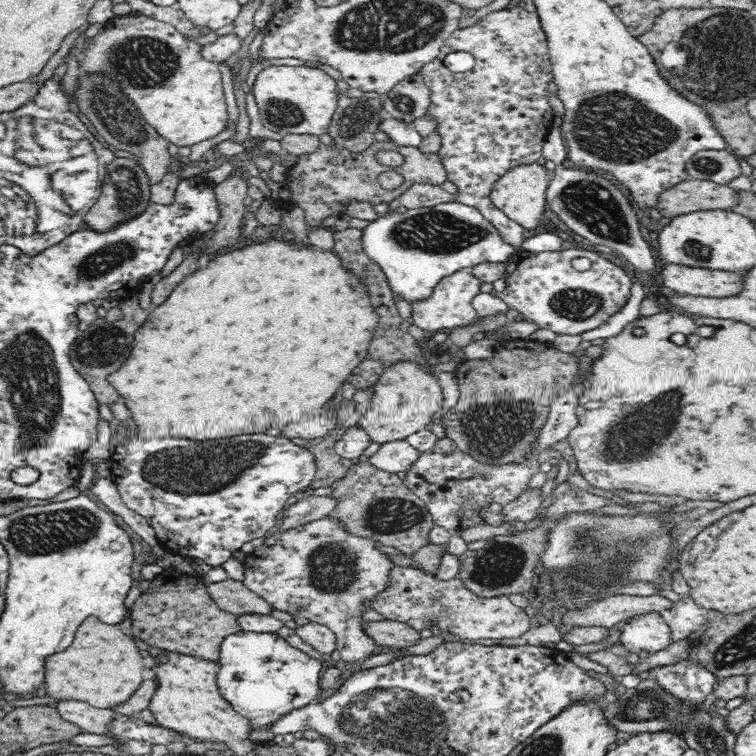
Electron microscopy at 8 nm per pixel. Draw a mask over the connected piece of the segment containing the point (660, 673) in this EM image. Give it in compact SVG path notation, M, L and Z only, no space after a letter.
M689 660L655 668L652 675L666 687L676 693L678 697L684 697L692 703L697 703L708 697L714 690L712 688L716 678L713 674L701 670L690 664Z

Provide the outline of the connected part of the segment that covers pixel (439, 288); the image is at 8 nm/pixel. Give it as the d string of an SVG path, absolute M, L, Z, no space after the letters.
M467 270L445 276L424 298L408 300L412 306L409 322L424 332L435 334L476 323L478 312L472 306L471 300L480 292L480 283L480 280L474 278Z

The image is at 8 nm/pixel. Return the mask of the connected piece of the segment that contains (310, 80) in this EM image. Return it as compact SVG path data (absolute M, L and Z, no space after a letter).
M268 64L255 79L252 90L262 114L264 125L284 135L324 134L338 110L338 81L324 68L303 64L302 66L275 66Z

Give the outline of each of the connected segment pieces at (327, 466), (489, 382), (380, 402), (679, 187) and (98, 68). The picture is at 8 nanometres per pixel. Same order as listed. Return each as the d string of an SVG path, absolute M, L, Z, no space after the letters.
M340 427L315 439L292 438L292 442L295 442L299 446L304 446L316 456L318 472L316 472L314 482L310 484L312 490L321 486L332 487L336 482L340 482L346 476L350 467L355 464L355 462L341 458L335 452L336 442L346 432L347 428Z
M539 330L530 335L526 340L512 339L499 345L497 356L490 363L480 361L463 362L456 368L454 374L458 378L458 391L460 398L443 417L442 424L447 438L458 448L462 454L486 467L520 467L531 460L535 452L538 438L542 428L548 422L551 404L555 396L567 390L580 370L580 358L553 348L553 342L558 339L558 334Z
M397 363L383 371L379 380L372 387L369 407L360 420L354 424L364 432L372 444L388 444L394 440L404 440L426 428L432 415L443 403L443 394L436 376L410 363Z
M690 179L668 188L658 202L662 216L690 214L696 211L724 210L742 202L742 195L728 185L721 185L711 180Z
M132 13L114 16L104 25L104 30L96 36L79 40L78 68L86 76L105 78L115 84L118 92L138 111L167 143L176 146L192 146L214 138L224 130L228 120L222 71L218 63L210 62L202 55L204 45L187 35L182 35L174 26L156 20L146 13Z

